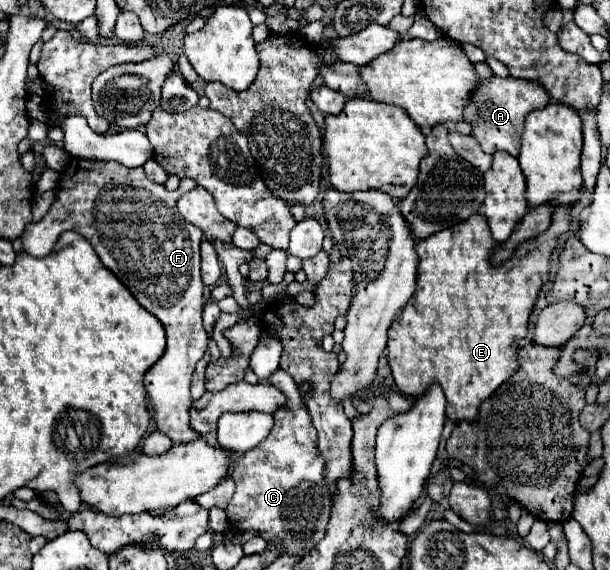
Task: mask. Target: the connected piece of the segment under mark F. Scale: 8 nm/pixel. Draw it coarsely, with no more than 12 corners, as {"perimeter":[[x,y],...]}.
{"perimeter":[[72,156],[24,250],[82,234],[166,328],[144,388],[158,432],[190,426],[202,230],[142,168]]}

